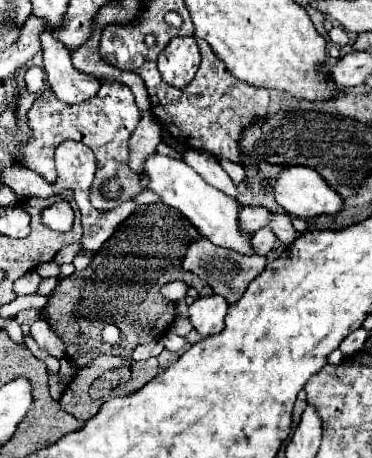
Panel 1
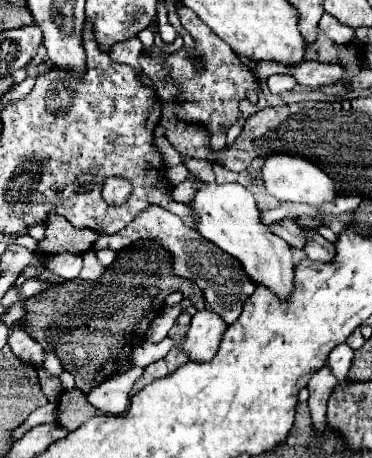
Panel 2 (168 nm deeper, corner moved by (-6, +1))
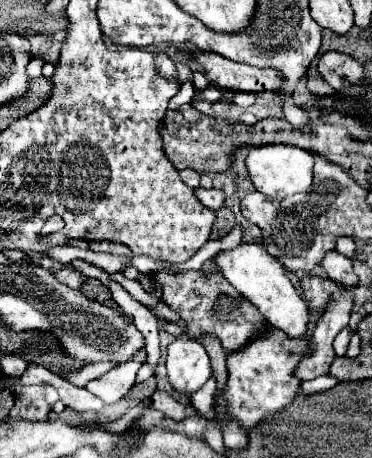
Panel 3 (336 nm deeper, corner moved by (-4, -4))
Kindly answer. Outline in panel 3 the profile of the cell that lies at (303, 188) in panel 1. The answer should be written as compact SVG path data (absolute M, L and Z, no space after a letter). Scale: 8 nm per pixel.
M290 144L252 146L250 154L246 156L246 168L256 190L274 198L288 198L298 192L306 192L306 188L310 188L312 184L312 166L314 166L312 154Z

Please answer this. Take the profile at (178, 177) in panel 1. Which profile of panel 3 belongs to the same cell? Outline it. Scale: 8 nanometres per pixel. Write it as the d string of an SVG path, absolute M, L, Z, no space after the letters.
M240 244L234 250L218 252L218 266L222 270L222 276L238 288L238 292L252 302L258 312L264 316L264 320L276 328L282 330L288 338L302 338L308 332L310 314L306 302L296 294L290 278L286 276L286 270L278 260L274 260L260 244Z

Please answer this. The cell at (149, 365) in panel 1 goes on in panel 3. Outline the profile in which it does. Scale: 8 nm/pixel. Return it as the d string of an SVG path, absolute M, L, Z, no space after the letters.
M148 378L146 382L142 382L142 384L136 384L136 386L132 388L132 394L134 394L138 400L150 398L154 392L156 392L156 378Z

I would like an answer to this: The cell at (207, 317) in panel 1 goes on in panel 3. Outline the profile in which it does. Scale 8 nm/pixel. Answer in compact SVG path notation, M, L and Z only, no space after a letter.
M176 338L168 346L166 370L172 388L184 396L192 396L210 378L210 358L204 346L194 338Z

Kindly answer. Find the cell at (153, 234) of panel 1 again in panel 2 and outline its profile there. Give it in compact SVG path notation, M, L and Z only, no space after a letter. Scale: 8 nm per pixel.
M138 241L122 251L116 253L116 259L110 267L106 267L106 273L98 277L96 281L82 281L72 279L56 285L54 289L46 289L38 293L36 297L26 301L26 319L22 321L28 329L28 333L44 345L44 349L54 349L60 357L64 369L76 377L76 387L84 393L90 393L96 385L100 385L104 379L108 379L112 373L116 373L122 367L130 367L132 351L144 343L146 331L150 329L152 321L162 313L164 299L174 289L192 291L192 301L198 309L206 307L206 299L202 291L190 281L182 279L178 275L172 275L172 257L170 253L156 241Z

